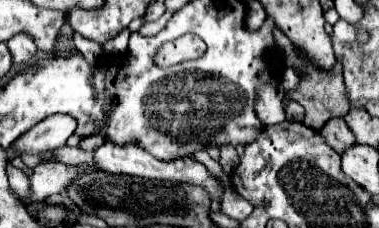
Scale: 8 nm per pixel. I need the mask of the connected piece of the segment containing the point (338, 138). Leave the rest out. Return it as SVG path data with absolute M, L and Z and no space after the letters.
M341 116L339 118L329 118L319 132L335 152L343 152L343 148L347 148L355 142L351 128L347 128L347 124Z

